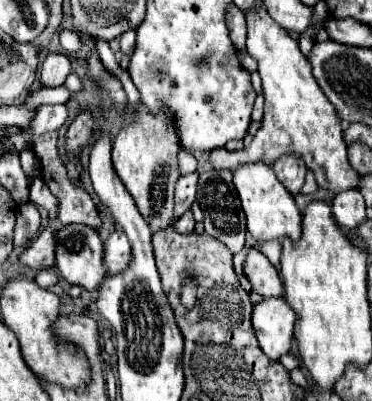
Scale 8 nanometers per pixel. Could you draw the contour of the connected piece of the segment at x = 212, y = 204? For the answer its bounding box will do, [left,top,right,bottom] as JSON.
[197,169,245,253]

